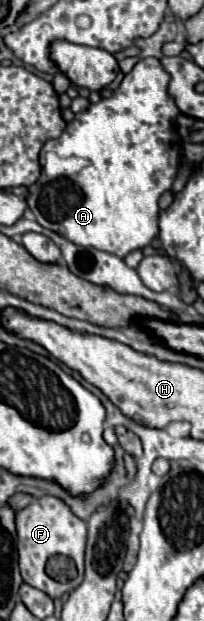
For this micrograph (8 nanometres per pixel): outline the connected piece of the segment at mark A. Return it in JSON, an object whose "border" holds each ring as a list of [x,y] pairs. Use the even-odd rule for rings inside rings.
{"border":[[[154,57],[140,59],[132,73],[128,73],[122,85],[116,89],[114,97],[92,103],[86,111],[76,113],[74,121],[66,125],[64,133],[58,139],[50,139],[44,143],[42,151],[66,151],[60,155],[72,155],[70,145],[54,145],[54,143],[74,143],[74,155],[90,155],[90,167],[82,169],[70,177],[48,181],[40,177],[34,185],[28,187],[26,203],[34,213],[36,221],[66,237],[68,241],[94,247],[106,253],[114,253],[118,257],[126,257],[134,249],[144,249],[158,235],[158,199],[164,191],[172,187],[176,171],[180,167],[180,147],[182,139],[174,133],[174,119],[178,117],[178,107],[174,99],[168,95],[170,75],[162,69],[160,61]]]}

